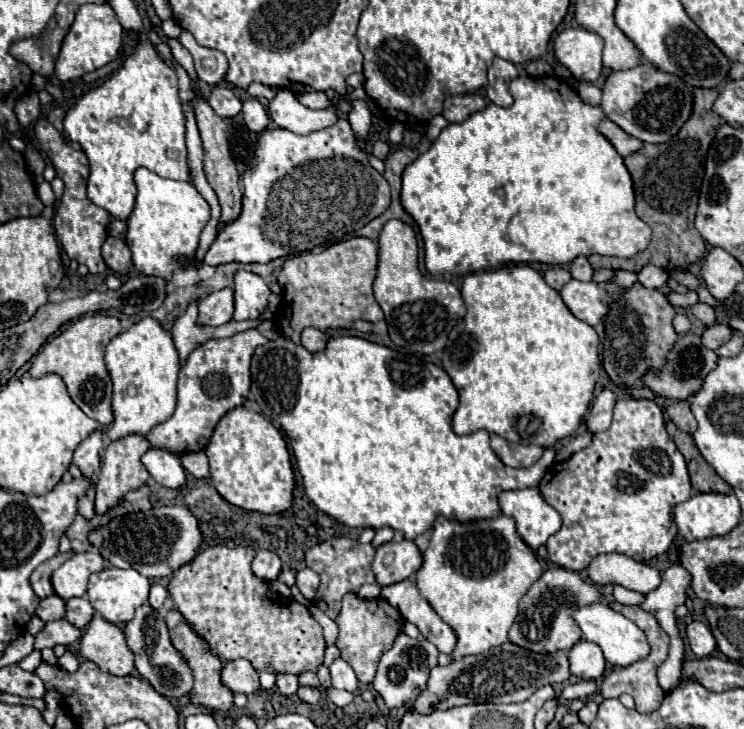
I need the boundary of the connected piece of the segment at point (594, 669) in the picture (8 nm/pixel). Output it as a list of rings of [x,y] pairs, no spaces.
[[[580,640],[576,646],[570,648],[568,660],[570,660],[570,672],[578,678],[596,680],[604,674],[606,660],[600,646],[596,646],[594,642]]]

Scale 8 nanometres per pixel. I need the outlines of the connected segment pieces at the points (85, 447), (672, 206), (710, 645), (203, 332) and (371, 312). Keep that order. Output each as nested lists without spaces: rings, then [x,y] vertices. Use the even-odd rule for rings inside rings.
[[[100,432],[90,434],[76,450],[74,450],[74,464],[86,478],[96,478],[100,470],[100,450],[104,448],[104,440]]]
[[[694,88],[692,96],[694,96],[692,116],[680,128],[676,138],[672,138],[664,144],[644,144],[642,150],[624,158],[624,164],[634,182],[636,214],[640,216],[640,220],[644,220],[644,222],[648,220],[648,226],[652,228],[652,244],[648,248],[650,256],[610,258],[610,256],[592,254],[592,256],[588,256],[588,262],[592,264],[594,270],[612,268],[612,270],[640,272],[646,264],[656,264],[666,270],[676,270],[676,268],[684,268],[692,262],[698,262],[704,256],[706,242],[700,236],[700,232],[694,228],[694,214],[696,214],[698,192],[700,192],[702,174],[704,174],[706,152],[720,126],[720,116],[712,112],[712,104],[718,96],[716,90]],[[662,246],[666,248],[666,252],[662,252]]]
[[[690,622],[686,626],[686,636],[688,636],[692,652],[698,658],[706,658],[716,650],[716,640],[714,640],[710,628],[702,622]]]
[[[192,302],[188,306],[188,310],[174,320],[174,326],[172,326],[172,338],[174,338],[174,344],[178,348],[182,364],[188,358],[188,354],[194,348],[198,348],[200,344],[204,344],[206,340],[228,338],[228,336],[234,336],[238,332],[248,330],[250,326],[260,324],[260,320],[246,320],[246,322],[228,322],[220,328],[208,328],[208,326],[198,326],[196,318],[198,318],[198,302]]]
[[[350,238],[346,242],[332,244],[320,254],[302,252],[288,258],[278,274],[284,304],[284,318],[280,322],[282,334],[288,336],[292,342],[300,344],[300,334],[308,326],[328,330],[352,328],[356,320],[380,322],[384,314],[372,294],[376,264],[378,244],[370,238]]]

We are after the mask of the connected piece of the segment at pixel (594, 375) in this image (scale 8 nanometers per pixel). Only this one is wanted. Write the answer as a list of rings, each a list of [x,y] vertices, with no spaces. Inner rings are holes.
[[[526,264],[506,266],[506,268],[500,268],[500,270],[492,270],[492,272],[468,274],[462,282],[462,298],[464,298],[464,304],[466,304],[466,310],[468,310],[466,316],[462,318],[462,332],[458,334],[458,338],[450,338],[450,342],[444,350],[444,360],[442,360],[442,366],[444,366],[446,374],[450,376],[452,384],[456,386],[456,390],[460,394],[460,406],[458,406],[458,410],[454,414],[454,420],[452,420],[454,432],[464,436],[464,434],[472,434],[476,430],[486,430],[486,432],[498,434],[500,438],[506,438],[508,442],[514,442],[514,444],[534,444],[534,446],[542,446],[542,448],[556,446],[560,440],[578,432],[580,426],[584,424],[586,414],[588,414],[590,402],[594,398],[594,386],[596,386],[596,380],[598,380],[598,374],[600,374],[600,358],[598,358],[600,340],[598,340],[598,334],[594,332],[594,328],[588,326],[586,322],[578,320],[566,308],[560,294],[544,282],[542,274],[538,274],[534,268],[530,268]]]

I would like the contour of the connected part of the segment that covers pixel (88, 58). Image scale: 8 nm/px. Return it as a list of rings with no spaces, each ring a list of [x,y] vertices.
[[[108,2],[82,4],[76,12],[72,28],[66,34],[66,38],[62,42],[62,50],[56,58],[56,72],[54,72],[56,78],[66,82],[66,80],[80,78],[88,72],[94,72],[94,70],[106,66],[108,62],[112,62],[116,58],[120,40],[122,40],[122,24],[118,22],[118,16]]]

